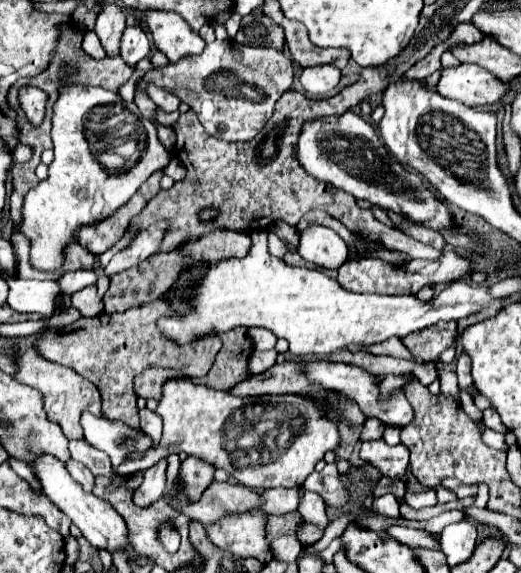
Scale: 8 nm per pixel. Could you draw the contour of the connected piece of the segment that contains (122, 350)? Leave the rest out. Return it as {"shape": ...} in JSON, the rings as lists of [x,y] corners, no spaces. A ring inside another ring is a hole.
{"shape":[[[157,299],[141,307],[127,309],[125,313],[101,313],[97,317],[81,317],[67,329],[43,327],[35,343],[35,349],[49,361],[63,367],[71,367],[81,377],[89,379],[103,397],[103,415],[109,421],[121,421],[127,427],[139,431],[139,409],[133,391],[133,379],[147,367],[175,367],[187,377],[199,377],[215,361],[221,349],[217,335],[195,339],[191,345],[175,345],[163,333],[157,331],[157,319],[171,315],[167,301]],[[185,353],[185,355],[183,355]]]}

